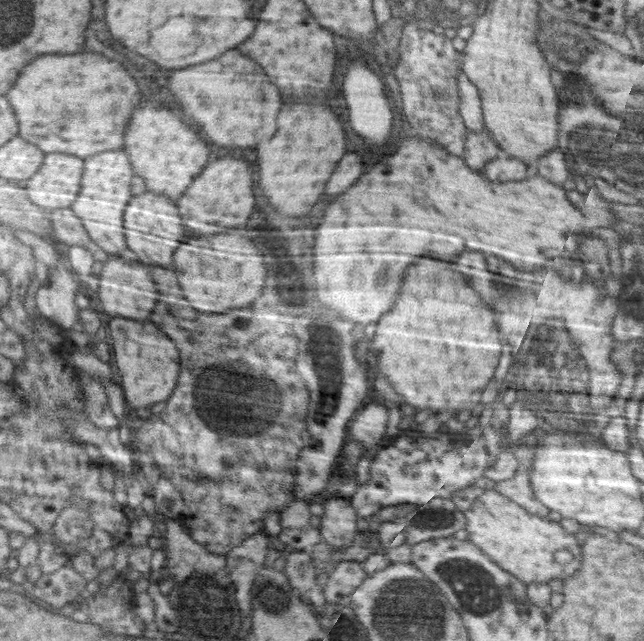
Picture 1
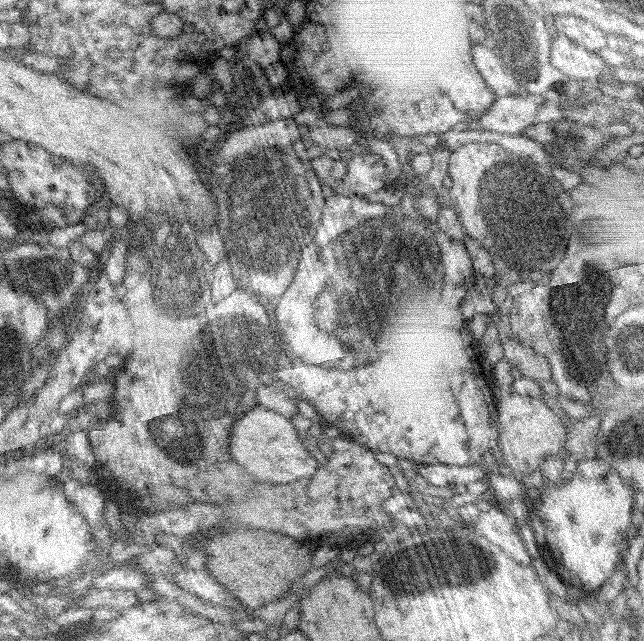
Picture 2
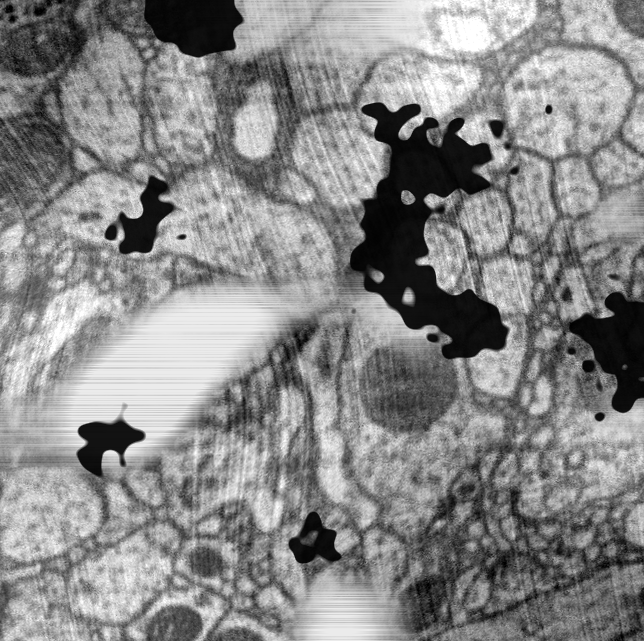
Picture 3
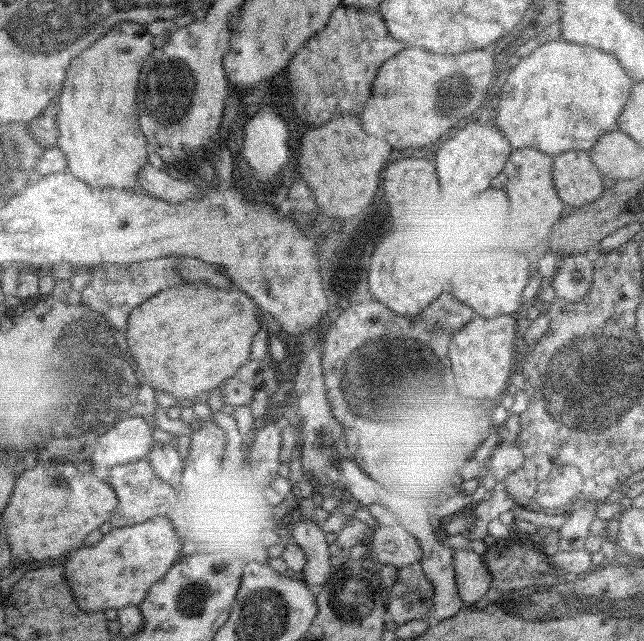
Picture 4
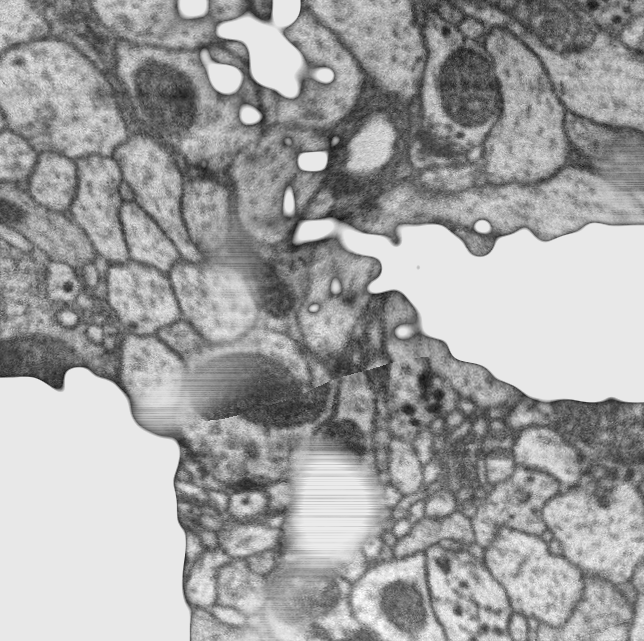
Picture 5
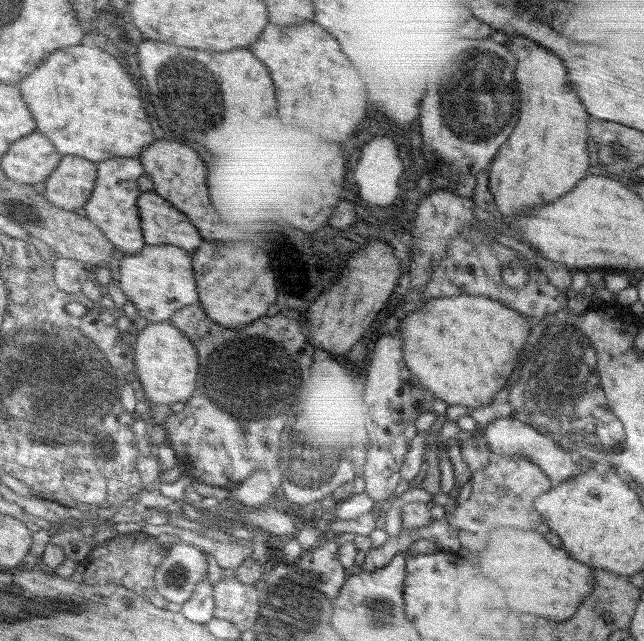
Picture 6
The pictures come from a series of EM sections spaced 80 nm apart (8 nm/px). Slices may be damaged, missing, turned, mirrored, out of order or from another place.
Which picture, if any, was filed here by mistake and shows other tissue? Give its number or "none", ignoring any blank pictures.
2

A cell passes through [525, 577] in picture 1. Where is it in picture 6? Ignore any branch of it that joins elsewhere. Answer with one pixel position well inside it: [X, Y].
[539, 579]

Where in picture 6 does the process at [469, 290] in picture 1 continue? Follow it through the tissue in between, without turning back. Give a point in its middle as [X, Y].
[463, 348]

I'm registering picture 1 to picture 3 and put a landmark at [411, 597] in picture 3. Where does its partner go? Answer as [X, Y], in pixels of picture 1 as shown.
[216, 605]

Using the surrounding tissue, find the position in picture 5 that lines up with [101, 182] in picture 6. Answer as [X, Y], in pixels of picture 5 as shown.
[86, 185]

